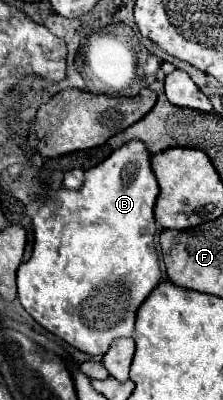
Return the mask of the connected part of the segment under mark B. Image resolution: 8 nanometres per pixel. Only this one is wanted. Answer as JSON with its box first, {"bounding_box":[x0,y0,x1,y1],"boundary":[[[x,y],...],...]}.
{"bounding_box":[17,141,161,357],"boundary":[[[127,141],[103,163],[85,173],[81,189],[59,189],[51,193],[33,215],[33,255],[17,269],[19,301],[25,311],[49,333],[93,357],[101,357],[113,339],[133,335],[137,309],[161,279],[153,245],[157,231],[153,205],[159,195],[159,183],[151,169],[151,155],[143,141]]]}

